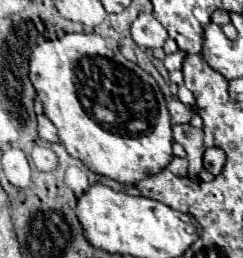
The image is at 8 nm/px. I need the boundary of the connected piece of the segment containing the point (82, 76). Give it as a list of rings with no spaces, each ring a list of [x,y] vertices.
[[[65,34],[57,40],[45,40],[33,50],[29,64],[31,82],[41,96],[45,116],[59,130],[61,144],[91,172],[113,178],[125,186],[133,186],[169,166],[173,160],[173,136],[165,98],[153,76],[123,58],[121,52],[115,52],[105,38],[97,34]]]

